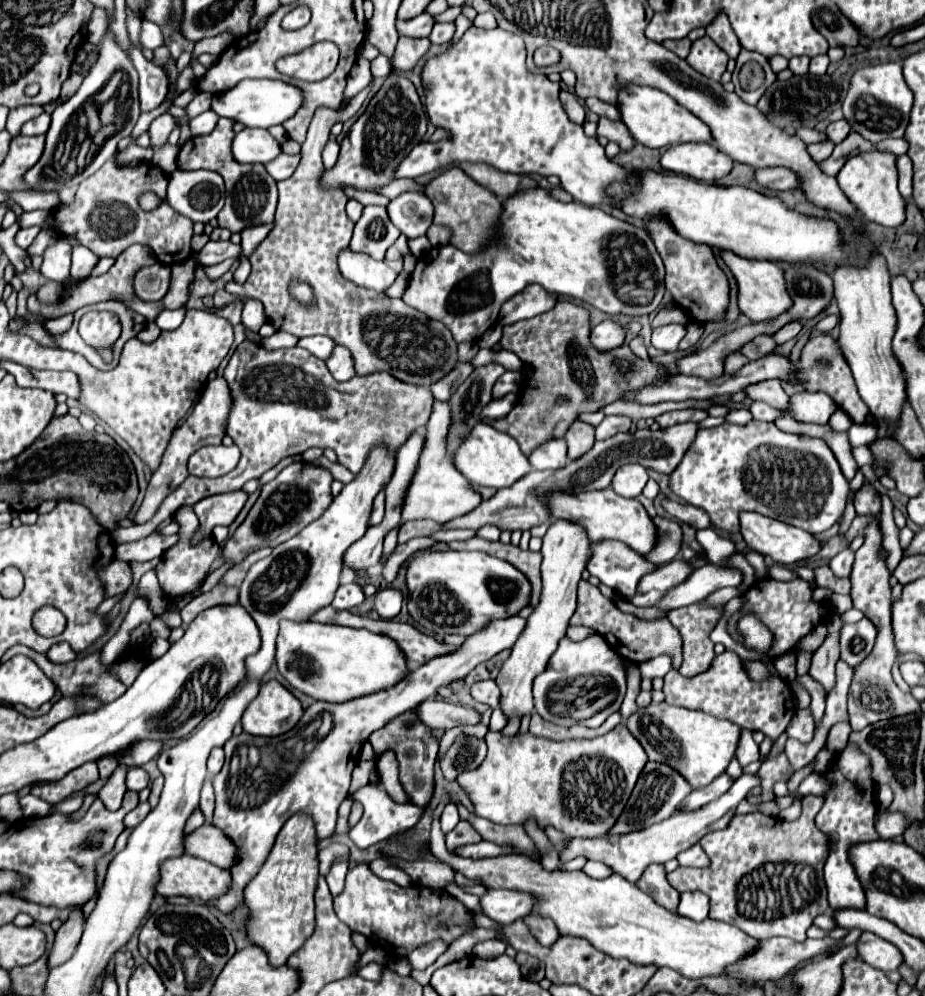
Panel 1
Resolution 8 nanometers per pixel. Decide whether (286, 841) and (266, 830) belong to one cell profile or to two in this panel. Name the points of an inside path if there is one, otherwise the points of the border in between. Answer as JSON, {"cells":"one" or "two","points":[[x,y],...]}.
{"cells":"two","points":[[242,905],[242,895],[246,885],[259,872],[260,867],[275,843],[277,834],[292,815],[306,814],[313,821],[318,841]]}

